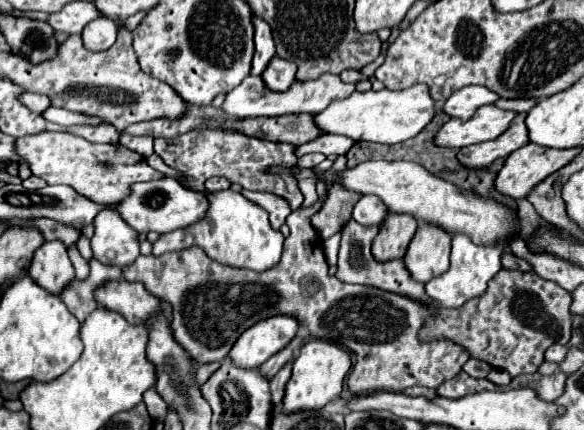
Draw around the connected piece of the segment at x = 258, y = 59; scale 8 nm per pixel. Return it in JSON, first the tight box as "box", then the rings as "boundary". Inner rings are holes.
{"box":[251,16,275,74],"boundary":[[[253,16],[253,26],[255,26],[255,56],[251,74],[261,74],[269,64],[269,60],[275,56],[275,42],[271,36],[271,28],[267,28],[265,20]]]}

